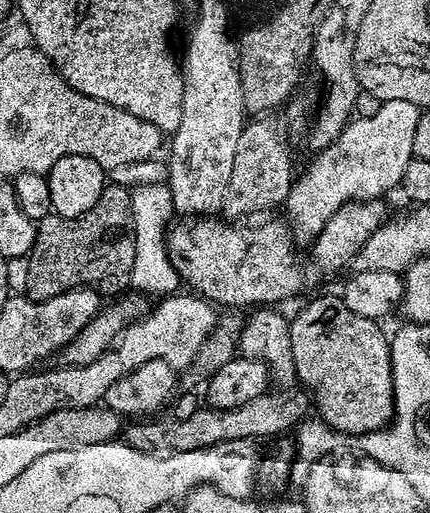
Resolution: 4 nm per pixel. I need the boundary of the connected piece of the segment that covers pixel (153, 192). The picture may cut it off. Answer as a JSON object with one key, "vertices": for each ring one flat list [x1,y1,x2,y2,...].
{"vertices":[[140,184,132,190,132,219,134,220,134,268,131,285,137,286,144,294,167,296,177,289,177,271,172,269,172,261,168,259,166,231,173,221,174,211,171,202,171,192,164,184]]}

